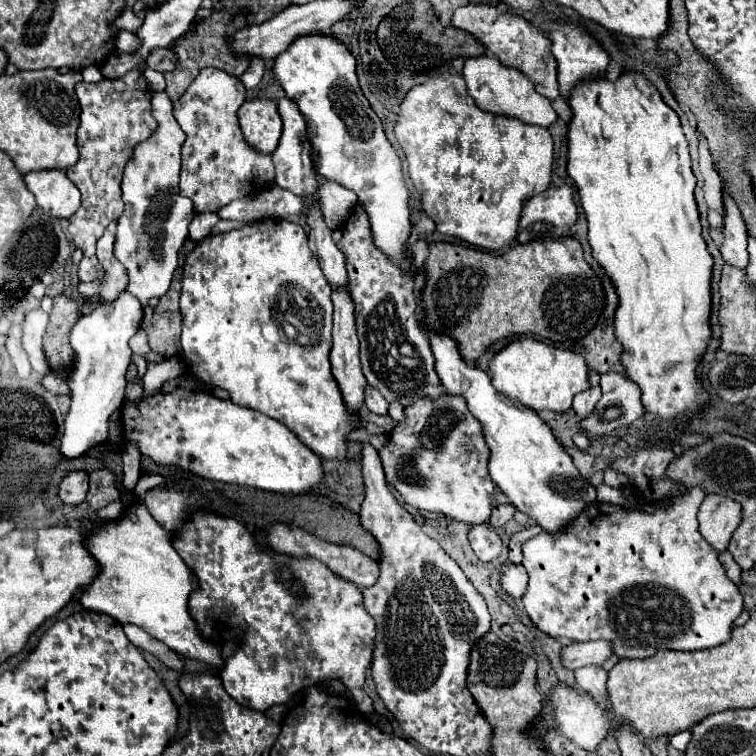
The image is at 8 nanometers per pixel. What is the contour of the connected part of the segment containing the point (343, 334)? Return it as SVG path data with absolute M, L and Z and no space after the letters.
M333 288L331 300L335 306L333 312L333 348L331 348L331 374L337 380L341 394L351 408L351 412L359 412L363 406L363 388L367 384L363 372L361 372L361 362L359 362L359 340L357 340L357 330L355 330L355 308L349 292L341 292L341 288Z

